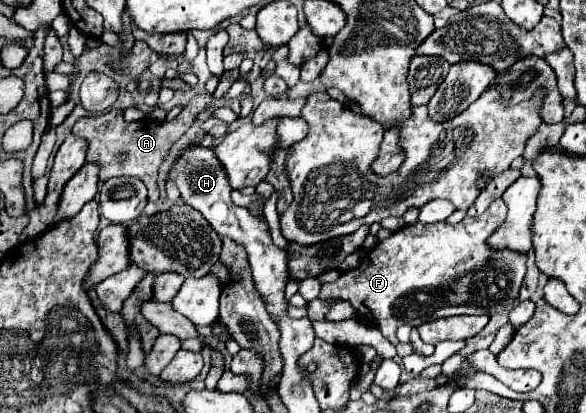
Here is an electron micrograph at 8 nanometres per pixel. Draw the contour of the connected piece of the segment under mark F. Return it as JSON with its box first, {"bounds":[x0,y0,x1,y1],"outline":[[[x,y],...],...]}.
{"bounds":[319,198,527,357],"outline":[[[497,198],[485,214],[463,218],[459,224],[413,224],[377,242],[365,260],[339,280],[325,284],[319,298],[349,300],[357,314],[375,324],[395,344],[400,357],[412,354],[408,344],[398,344],[395,330],[401,324],[421,326],[423,322],[457,314],[499,314],[509,312],[519,298],[527,272],[525,252],[491,250],[487,238],[505,222],[507,206]]]}

